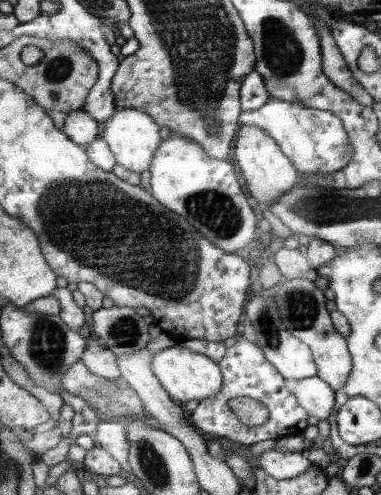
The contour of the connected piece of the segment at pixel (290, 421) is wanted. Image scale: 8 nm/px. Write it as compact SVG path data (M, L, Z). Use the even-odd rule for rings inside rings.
M239 334L237 344L227 350L227 356L223 358L223 362L219 362L219 368L223 372L223 390L213 398L203 400L199 404L199 408L195 412L191 412L191 422L195 428L199 428L199 432L209 434L211 438L215 438L215 436L229 438L229 440L241 442L245 446L305 434L305 430L309 428L311 416L307 414L305 408L299 406L299 396L295 396L295 390L291 392L287 388L285 378L277 372L275 364L271 364L271 360L267 360L267 352L263 352L263 348L259 348L259 344L255 344L247 336ZM233 398L251 398L251 400L263 402L269 410L269 422L263 426L257 426L257 428L241 424L237 414L231 410Z

